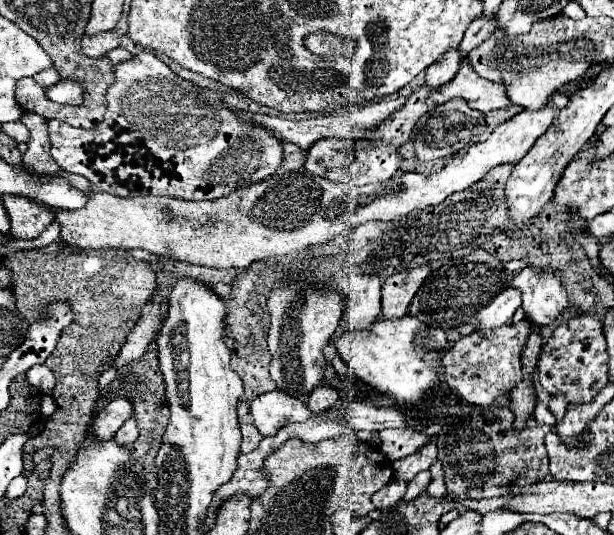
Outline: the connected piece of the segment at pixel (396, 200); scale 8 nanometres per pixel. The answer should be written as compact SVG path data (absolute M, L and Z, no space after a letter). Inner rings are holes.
M543 106L539 110L523 110L511 120L497 126L487 140L473 144L463 156L457 154L449 160L449 164L431 176L423 176L417 172L409 174L397 174L385 182L369 184L369 186L343 186L331 180L325 180L321 176L313 176L305 170L299 172L287 172L287 174L275 174L259 184L253 184L249 188L241 188L231 192L225 198L209 200L209 202L185 202L175 198L157 198L157 196L131 196L131 198L119 198L107 192L89 194L89 204L81 210L73 212L57 212L57 222L61 224L61 240L65 240L69 246L77 248L145 248L157 256L169 254L173 260L187 262L187 264L199 264L199 266L211 266L211 268L247 268L255 260L265 258L283 258L289 254L295 254L307 246L313 244L325 244L327 240L343 234L343 230L353 230L365 222L381 220L381 222L393 222L403 216L413 214L419 208L441 204L449 194L459 192L481 180L489 168L495 168L499 164L517 164L535 144L535 140L551 126L555 118L555 110L551 106ZM165 212L171 212L173 218L169 218Z

